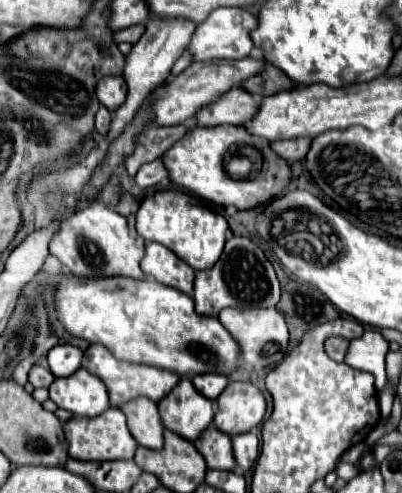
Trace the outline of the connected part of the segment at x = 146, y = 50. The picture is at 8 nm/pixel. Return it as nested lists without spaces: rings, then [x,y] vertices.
[[[149,17],[147,21],[147,27],[145,27],[145,33],[141,35],[141,39],[133,45],[133,49],[125,55],[125,69],[123,69],[123,77],[127,81],[127,99],[125,103],[113,111],[113,119],[111,119],[111,129],[109,129],[109,143],[113,143],[123,131],[125,127],[135,119],[143,99],[149,95],[149,91],[161,83],[165,83],[169,79],[169,73],[171,73],[171,67],[173,63],[181,57],[185,45],[189,43],[191,35],[193,35],[193,29],[195,25],[189,23],[189,21],[159,21],[155,17]]]

